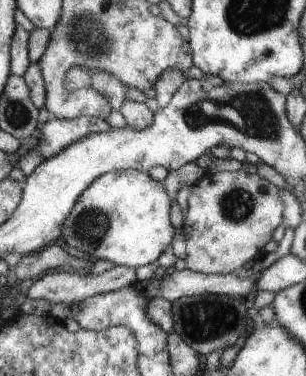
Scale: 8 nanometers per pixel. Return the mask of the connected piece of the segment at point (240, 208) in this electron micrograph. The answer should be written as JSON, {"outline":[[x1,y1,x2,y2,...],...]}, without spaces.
{"outline":[[206,171,196,183,191,185,192,191,185,215,182,234,187,244,185,266,190,271,203,274,231,274,249,261,257,260,264,253,264,247,271,241,273,231,283,223,285,205,281,201,281,193,277,186,256,174,239,171]]}

